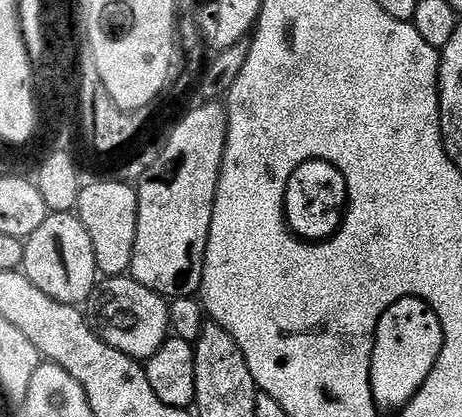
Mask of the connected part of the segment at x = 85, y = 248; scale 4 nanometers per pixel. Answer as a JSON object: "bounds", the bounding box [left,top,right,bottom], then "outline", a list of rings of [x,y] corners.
{"bounds":[23,213,97,305],"outline":[[[51,213],[47,220],[26,239],[23,245],[24,275],[41,289],[41,293],[49,293],[53,301],[72,305],[86,304],[91,291],[97,282],[95,258],[93,257],[93,241],[89,241],[89,233],[85,233],[85,225],[75,213]]]}

